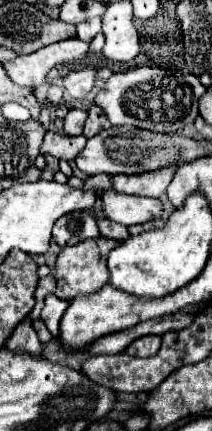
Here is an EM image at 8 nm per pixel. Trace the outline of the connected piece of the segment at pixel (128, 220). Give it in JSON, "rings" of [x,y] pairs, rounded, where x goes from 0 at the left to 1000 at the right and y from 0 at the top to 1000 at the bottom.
{"rings":[[[514,439],[486,443],[476,466],[486,466],[495,503],[590,527],[759,503],[750,462],[656,457],[656,452],[561,452],[552,443]]]}

